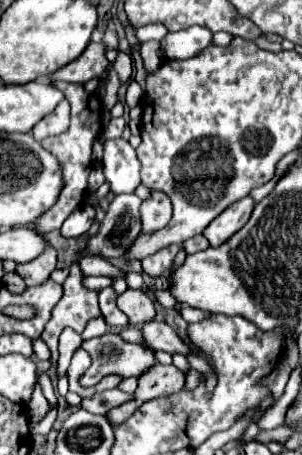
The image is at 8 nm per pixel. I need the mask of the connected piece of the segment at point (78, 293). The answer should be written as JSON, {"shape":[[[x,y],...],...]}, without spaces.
{"shape":[[[73,264],[71,272],[63,284],[65,294],[59,300],[59,304],[53,308],[53,316],[41,334],[41,338],[51,350],[49,362],[53,366],[57,364],[57,358],[59,358],[58,340],[63,328],[73,328],[75,332],[81,334],[85,330],[87,322],[101,314],[99,306],[97,306],[97,292],[87,290],[81,284],[81,278],[83,278],[83,274],[79,272],[79,266]]]}

